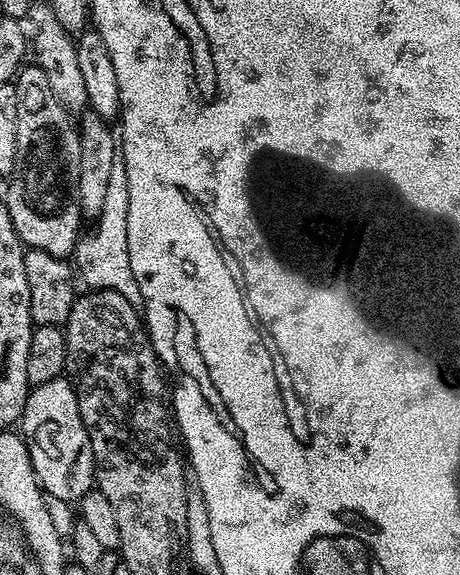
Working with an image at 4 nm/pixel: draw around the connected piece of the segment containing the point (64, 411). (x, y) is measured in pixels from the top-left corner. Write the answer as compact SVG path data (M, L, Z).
M68 379L42 382L42 386L32 388L18 428L27 443L36 480L47 495L79 502L86 493L93 491L96 478L94 454L82 414L78 410L78 398Z

